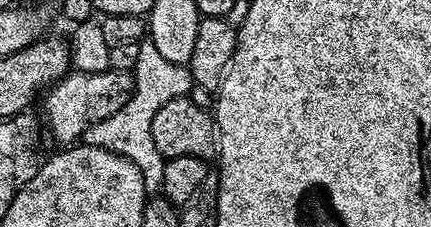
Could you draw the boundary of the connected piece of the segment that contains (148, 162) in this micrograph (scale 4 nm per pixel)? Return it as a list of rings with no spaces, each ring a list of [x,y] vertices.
[[[149,39],[138,42],[138,54],[132,70],[134,75],[134,93],[116,111],[116,115],[108,115],[108,119],[96,121],[87,128],[84,134],[85,144],[119,153],[128,159],[140,171],[144,179],[147,194],[154,195],[161,190],[164,179],[166,161],[160,151],[156,151],[156,143],[152,143],[152,119],[156,119],[156,111],[164,107],[164,103],[172,103],[172,99],[185,97],[194,88],[194,77],[186,65],[169,62],[160,55],[159,48]]]

